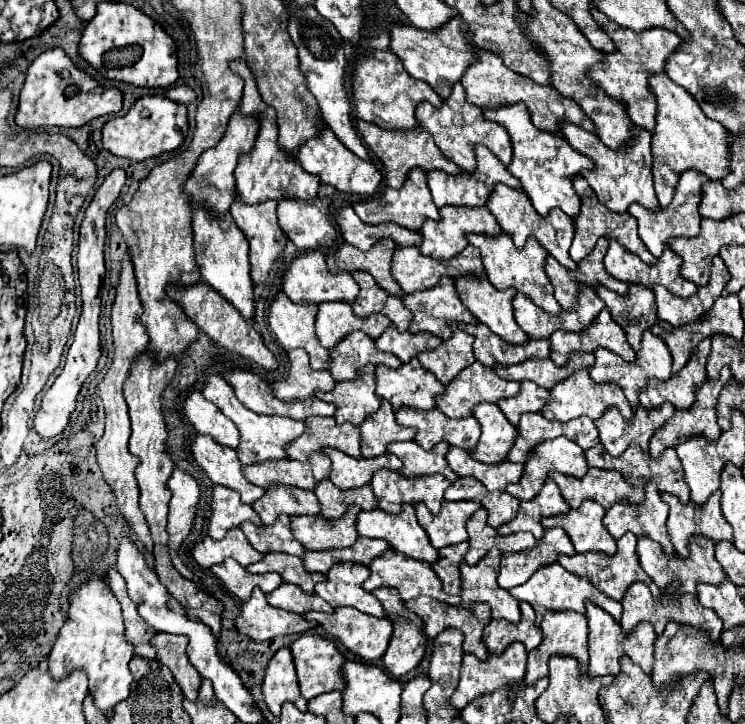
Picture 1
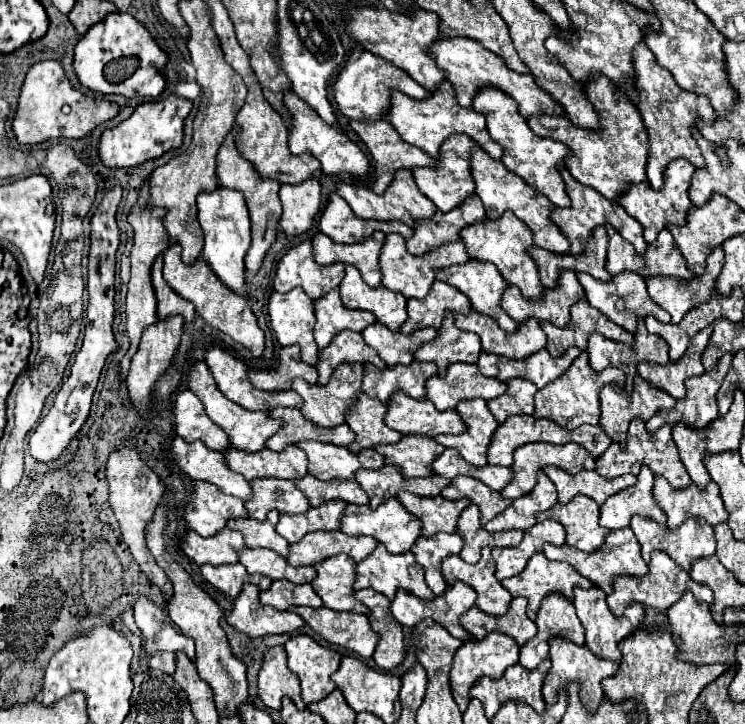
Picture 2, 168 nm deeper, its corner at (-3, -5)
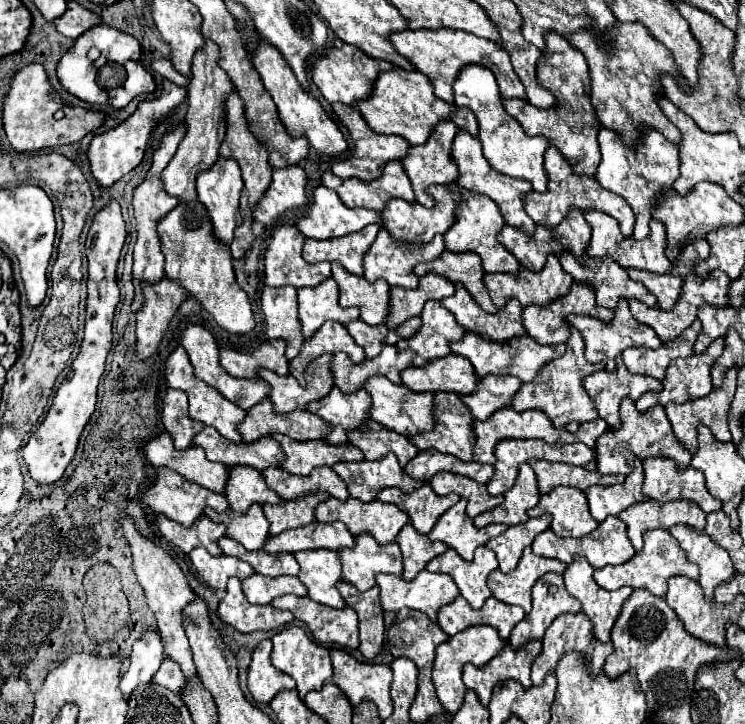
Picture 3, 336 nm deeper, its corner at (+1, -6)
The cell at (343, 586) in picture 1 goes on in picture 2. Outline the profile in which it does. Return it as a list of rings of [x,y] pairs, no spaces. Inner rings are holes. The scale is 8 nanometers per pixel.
[[[338,554],[334,558],[326,558],[314,564],[316,578],[312,582],[312,588],[322,598],[326,608],[368,614],[368,608],[352,596],[352,584],[356,578],[354,566],[356,562],[346,554]]]

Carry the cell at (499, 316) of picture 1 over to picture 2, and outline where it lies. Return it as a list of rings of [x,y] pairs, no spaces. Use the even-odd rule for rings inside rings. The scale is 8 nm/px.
[[[470,260],[460,266],[448,266],[438,270],[436,278],[464,292],[472,308],[476,312],[492,316],[502,326],[502,330],[514,332],[518,328],[518,324],[500,306],[500,298],[508,284],[494,264]]]

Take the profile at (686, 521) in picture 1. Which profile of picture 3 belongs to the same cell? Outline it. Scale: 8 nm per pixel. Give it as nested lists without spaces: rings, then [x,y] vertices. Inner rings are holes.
[[[648,459],[644,461],[644,497],[662,503],[676,499],[694,501],[704,513],[722,509],[722,503],[714,499],[708,489],[702,471],[688,467],[680,473],[670,459]]]

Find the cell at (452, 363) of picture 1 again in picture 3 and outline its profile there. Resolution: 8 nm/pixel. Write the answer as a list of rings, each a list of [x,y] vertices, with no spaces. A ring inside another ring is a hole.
[[[430,301],[426,303],[422,311],[422,329],[406,339],[400,341],[396,347],[402,349],[412,349],[416,351],[414,365],[424,367],[434,359],[450,355],[450,343],[462,339],[466,335],[466,329],[460,327],[450,311],[440,305],[440,301]]]

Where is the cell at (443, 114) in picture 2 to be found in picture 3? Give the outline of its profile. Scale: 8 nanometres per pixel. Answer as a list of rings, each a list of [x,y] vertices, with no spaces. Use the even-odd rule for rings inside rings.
[[[396,67],[394,71],[380,73],[374,83],[370,101],[366,99],[366,101],[358,103],[358,109],[360,109],[362,117],[366,119],[366,123],[376,133],[400,135],[406,141],[410,141],[410,145],[424,145],[440,121],[452,121],[452,123],[456,123],[458,129],[464,129],[470,135],[478,137],[478,121],[476,121],[474,113],[466,107],[458,107],[454,103],[446,103],[446,101],[438,99],[434,95],[434,87],[432,87],[430,79],[420,71],[404,71],[404,69]]]

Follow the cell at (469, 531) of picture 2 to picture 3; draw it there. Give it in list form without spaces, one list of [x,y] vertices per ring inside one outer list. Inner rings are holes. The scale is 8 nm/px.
[[[460,499],[438,519],[434,531],[430,531],[430,539],[446,543],[462,559],[470,561],[476,547],[486,545],[490,539],[502,535],[506,529],[506,525],[490,525],[484,529],[476,529],[472,519],[466,515],[466,499]]]

